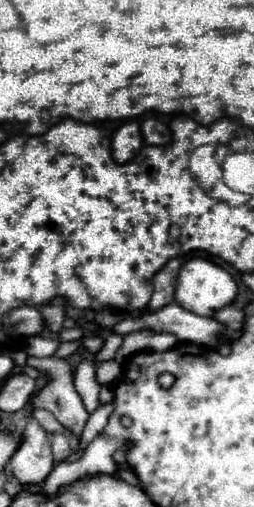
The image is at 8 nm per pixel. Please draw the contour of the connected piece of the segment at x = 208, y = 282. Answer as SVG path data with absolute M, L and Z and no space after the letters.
M193 258L179 270L175 286L175 302L189 312L195 312L199 316L213 316L217 310L229 306L235 294L237 294L237 284L231 278L231 274L205 258Z

